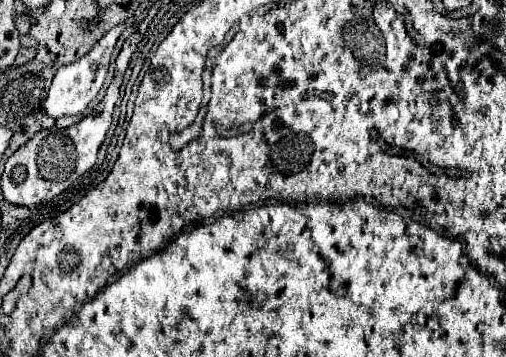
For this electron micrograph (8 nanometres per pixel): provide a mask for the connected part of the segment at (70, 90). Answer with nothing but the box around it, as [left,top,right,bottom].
[45,24,125,118]

